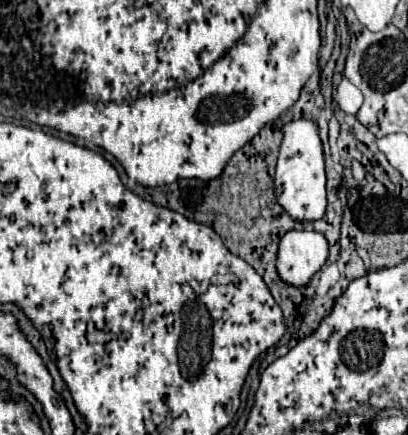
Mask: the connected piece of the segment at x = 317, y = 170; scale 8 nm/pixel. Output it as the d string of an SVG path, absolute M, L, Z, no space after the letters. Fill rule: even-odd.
M299 118L283 124L281 128L283 142L277 160L275 172L275 198L277 202L301 222L323 218L327 198L325 198L325 160L323 160L323 142L319 138L319 126L315 120Z

